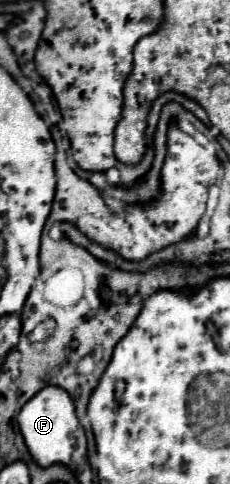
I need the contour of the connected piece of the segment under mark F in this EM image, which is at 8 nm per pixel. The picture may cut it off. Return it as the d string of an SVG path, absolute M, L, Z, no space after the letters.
M46 387L26 407L22 407L18 415L20 431L26 441L26 447L30 451L32 461L38 467L50 467L50 465L74 465L74 455L84 455L86 457L86 435L84 429L74 413L74 403L66 391L60 387Z

